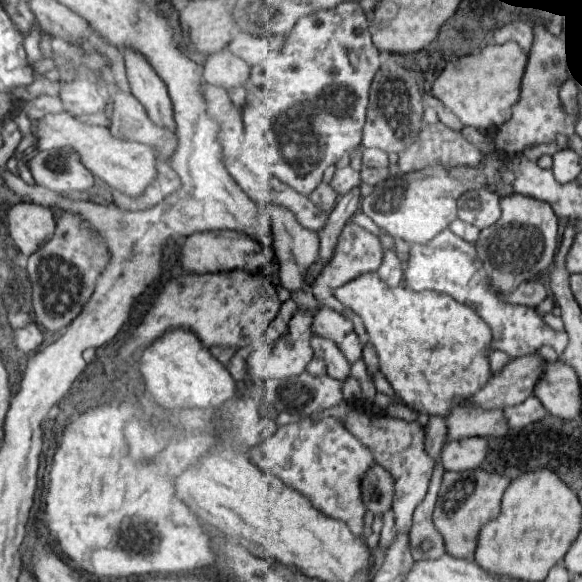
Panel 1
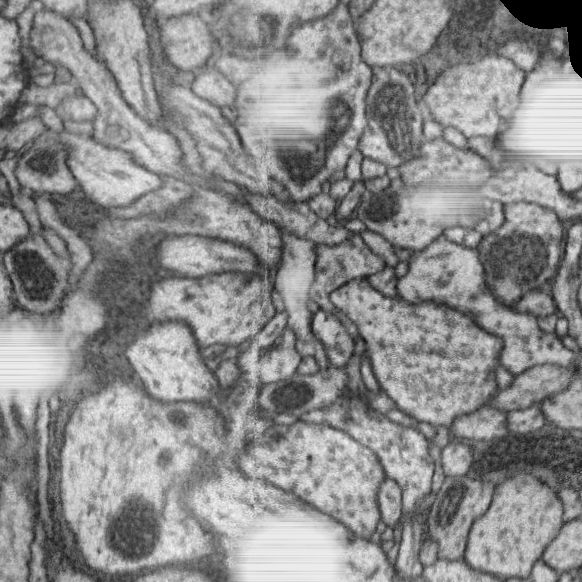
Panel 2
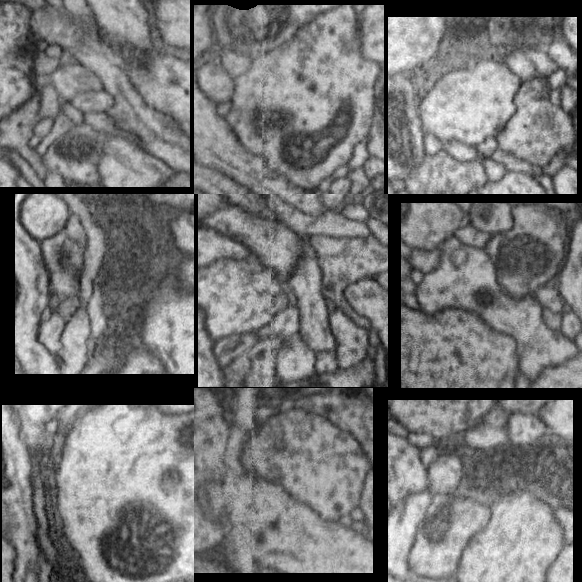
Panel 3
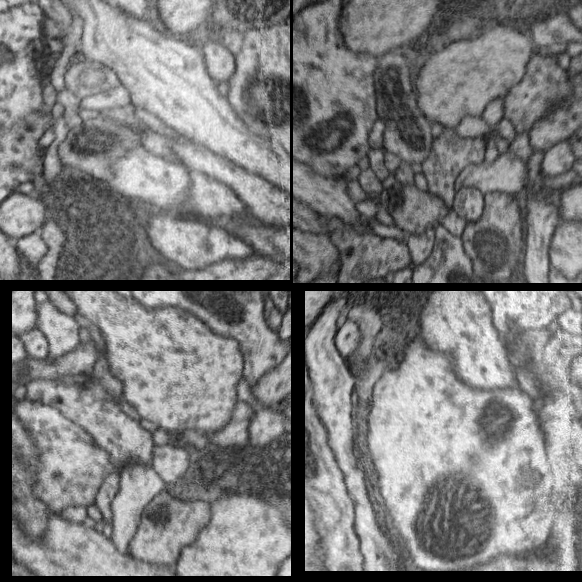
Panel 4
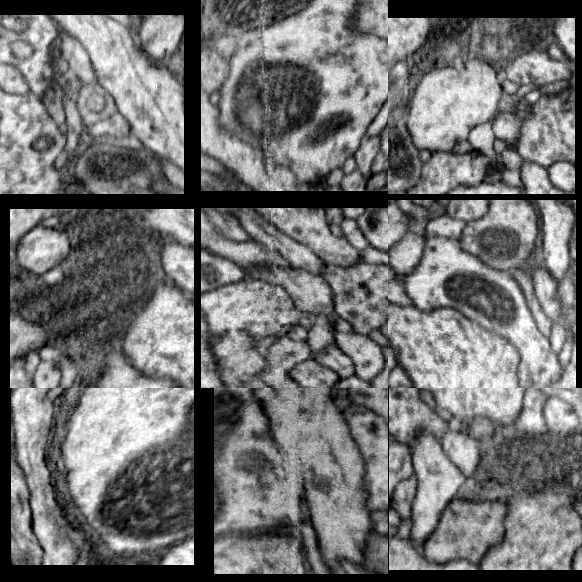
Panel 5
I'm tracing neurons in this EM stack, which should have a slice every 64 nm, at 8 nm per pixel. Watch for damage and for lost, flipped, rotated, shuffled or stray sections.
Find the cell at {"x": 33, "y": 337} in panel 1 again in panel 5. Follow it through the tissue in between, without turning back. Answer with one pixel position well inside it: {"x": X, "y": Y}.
{"x": 47, "y": 379}

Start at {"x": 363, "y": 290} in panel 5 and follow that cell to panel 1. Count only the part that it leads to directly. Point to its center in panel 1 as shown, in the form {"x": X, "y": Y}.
{"x": 356, "y": 252}

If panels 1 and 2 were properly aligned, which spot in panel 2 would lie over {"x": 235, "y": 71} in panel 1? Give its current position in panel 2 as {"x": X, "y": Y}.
{"x": 228, "y": 86}

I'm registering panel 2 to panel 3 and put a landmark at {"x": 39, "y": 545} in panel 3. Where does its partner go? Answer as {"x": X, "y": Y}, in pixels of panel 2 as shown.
{"x": 49, "y": 530}

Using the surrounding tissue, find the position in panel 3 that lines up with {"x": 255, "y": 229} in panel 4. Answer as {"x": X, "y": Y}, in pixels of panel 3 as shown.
{"x": 245, "y": 230}

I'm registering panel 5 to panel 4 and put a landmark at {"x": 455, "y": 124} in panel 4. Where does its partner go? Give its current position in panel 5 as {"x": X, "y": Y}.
{"x": 443, "y": 145}

